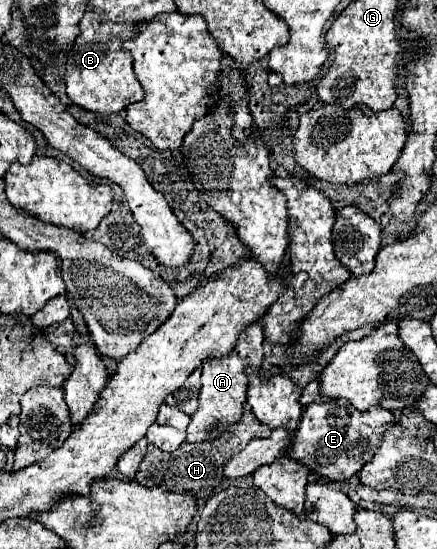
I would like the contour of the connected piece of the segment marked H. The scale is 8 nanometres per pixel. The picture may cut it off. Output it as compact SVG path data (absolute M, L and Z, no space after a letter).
M246 410L228 432L224 432L220 438L210 440L210 442L200 442L200 444L188 444L184 442L178 450L174 452L162 452L160 448L148 444L146 456L140 464L140 470L136 472L134 480L140 482L142 486L160 486L170 492L180 492L180 494L190 494L196 500L206 500L212 496L212 490L220 486L222 480L222 466L228 458L238 454L250 440L254 438L268 438L270 428L262 424L250 410Z

